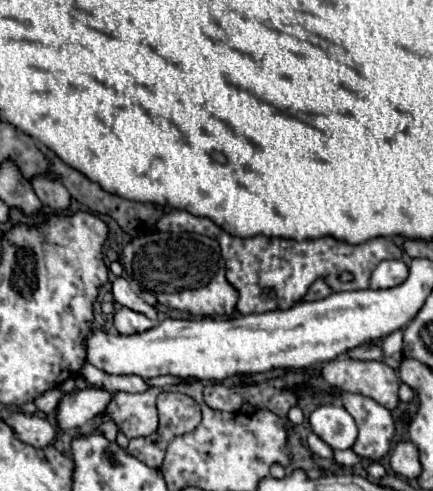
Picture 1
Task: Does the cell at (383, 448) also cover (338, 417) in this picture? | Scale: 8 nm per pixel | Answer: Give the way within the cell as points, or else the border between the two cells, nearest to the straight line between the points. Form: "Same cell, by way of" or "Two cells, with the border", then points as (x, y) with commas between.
Two cells, with the border (338, 401), (350, 413), (350, 416), (354, 418), (354, 422), (357, 426), (357, 438), (356, 442), (354, 442), (354, 445), (352, 446), (352, 449)

